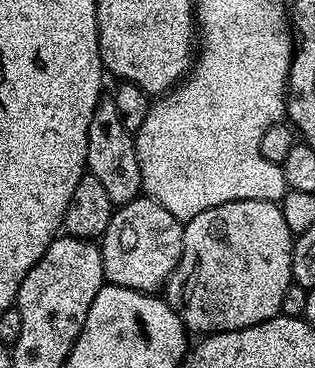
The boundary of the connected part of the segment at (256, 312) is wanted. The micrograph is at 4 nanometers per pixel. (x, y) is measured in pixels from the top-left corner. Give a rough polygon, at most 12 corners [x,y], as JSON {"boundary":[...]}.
{"boundary":[[275,200],[184,224],[166,299],[189,333],[281,315],[294,233]]}

